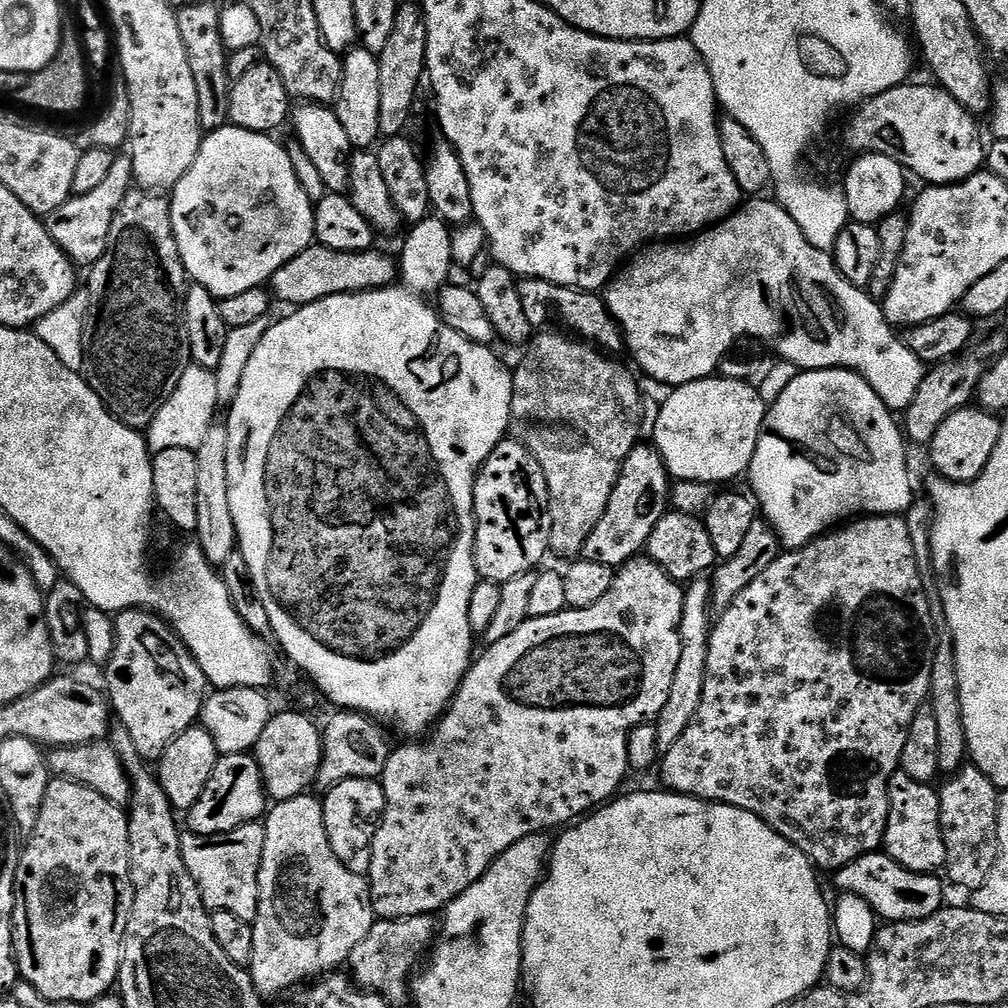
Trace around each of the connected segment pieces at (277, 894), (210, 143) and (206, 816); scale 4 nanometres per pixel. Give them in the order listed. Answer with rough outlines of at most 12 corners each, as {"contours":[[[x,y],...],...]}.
{"contours":[[[324,806],[263,825],[250,971],[280,998],[348,955],[378,917],[330,850]],[[225,126],[170,192],[211,296],[267,285],[314,243],[287,147]],[[255,755],[221,756],[186,814],[195,836],[257,823],[269,804]]]}

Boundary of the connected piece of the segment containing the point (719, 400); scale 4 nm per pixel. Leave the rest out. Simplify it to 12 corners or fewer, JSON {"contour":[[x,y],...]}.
{"contour":[[719,374],[673,387],[651,439],[673,481],[743,477],[761,389]]}

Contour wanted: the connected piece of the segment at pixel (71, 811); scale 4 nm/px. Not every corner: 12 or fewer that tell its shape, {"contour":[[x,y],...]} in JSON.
{"contour":[[49,779],[12,948],[42,998],[117,987],[127,811]]}

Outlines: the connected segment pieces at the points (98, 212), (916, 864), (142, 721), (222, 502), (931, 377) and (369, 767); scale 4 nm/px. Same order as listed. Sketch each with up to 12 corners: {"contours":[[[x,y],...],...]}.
{"contours":[[[117,155],[95,190],[47,217],[73,264],[102,258],[133,191],[131,155]],[[897,771],[883,851],[915,872],[946,862],[940,793]],[[115,613],[106,699],[145,761],[210,685],[156,613]],[[214,422],[196,448],[202,554],[223,566],[237,551],[228,426]],[[965,351],[931,365],[902,416],[911,443],[931,445],[973,403],[990,364]],[[333,711],[316,784],[380,780],[389,733],[370,716]]]}

